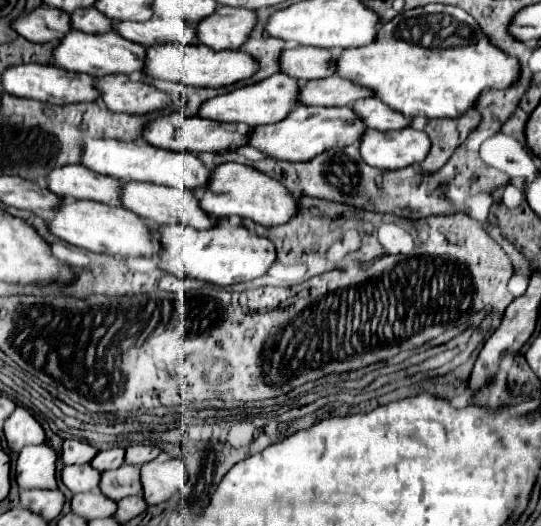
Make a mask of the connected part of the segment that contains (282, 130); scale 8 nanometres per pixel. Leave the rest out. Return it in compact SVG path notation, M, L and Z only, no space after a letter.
M295 106L293 112L281 122L261 126L257 132L253 132L253 140L249 140L249 146L261 150L273 160L289 160L289 162L303 162L311 160L313 156L321 154L329 148L343 148L361 138L365 132L365 124L353 114L349 106L341 108L323 108L323 106Z

